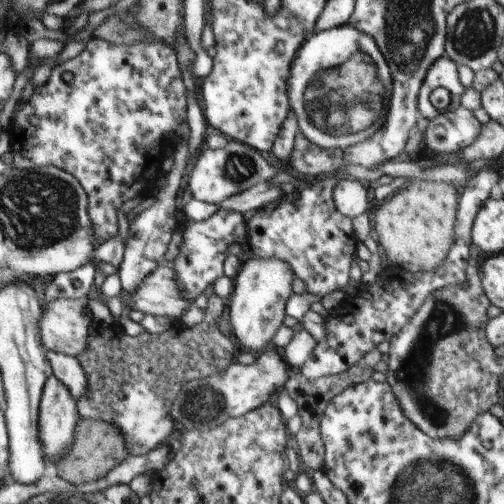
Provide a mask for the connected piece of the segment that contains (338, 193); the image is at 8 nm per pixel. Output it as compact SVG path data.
M344 178L334 186L332 199L336 208L351 219L368 211L371 205L368 202L367 186L358 179Z

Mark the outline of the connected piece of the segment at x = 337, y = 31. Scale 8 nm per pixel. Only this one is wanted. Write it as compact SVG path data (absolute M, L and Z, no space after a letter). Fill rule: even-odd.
M346 24L311 33L300 45L290 65L288 100L292 112L298 118L300 132L310 142L316 144L320 150L346 149L370 138L383 126L390 108L392 86L390 68L374 39Z

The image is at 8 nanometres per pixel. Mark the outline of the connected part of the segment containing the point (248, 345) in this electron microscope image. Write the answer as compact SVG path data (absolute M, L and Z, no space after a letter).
M250 254L243 257L243 265L233 280L233 289L227 300L232 334L242 348L260 352L272 345L274 334L284 322L286 304L293 293L294 277L290 264L280 258L260 258Z

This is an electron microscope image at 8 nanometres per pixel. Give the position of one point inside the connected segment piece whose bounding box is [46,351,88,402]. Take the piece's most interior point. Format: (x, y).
(68, 369)

